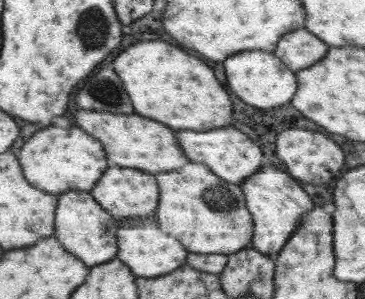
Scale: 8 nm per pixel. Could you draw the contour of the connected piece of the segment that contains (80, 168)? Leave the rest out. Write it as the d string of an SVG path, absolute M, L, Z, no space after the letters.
M53 125L52 128L38 132L21 150L19 159L28 174L28 180L34 186L40 186L42 190L59 196L71 190L91 191L109 167L107 153L102 150L102 144L80 126L65 129Z

